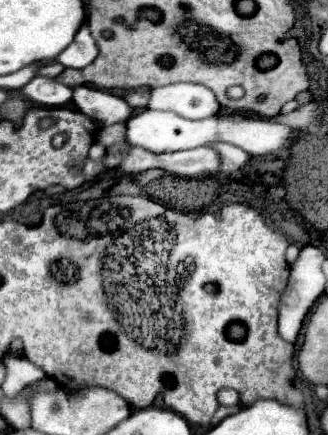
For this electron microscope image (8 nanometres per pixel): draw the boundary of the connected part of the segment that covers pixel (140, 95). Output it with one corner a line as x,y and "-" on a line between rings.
132,90
124,96
124,100
132,106
132,108
146,108
148,104
148,98
150,98
150,92
148,90

